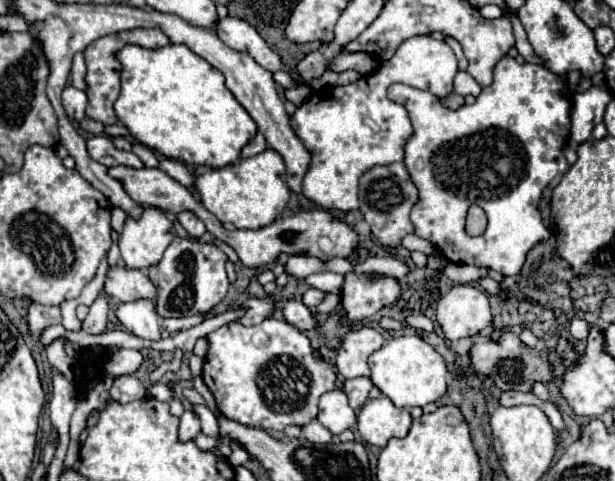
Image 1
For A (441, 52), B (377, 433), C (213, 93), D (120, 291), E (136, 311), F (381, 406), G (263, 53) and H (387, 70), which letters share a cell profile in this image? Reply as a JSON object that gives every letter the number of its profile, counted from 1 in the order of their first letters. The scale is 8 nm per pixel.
{"A":1,"B":2,"C":3,"D":4,"E":5,"F":2,"G":6,"H":1}

